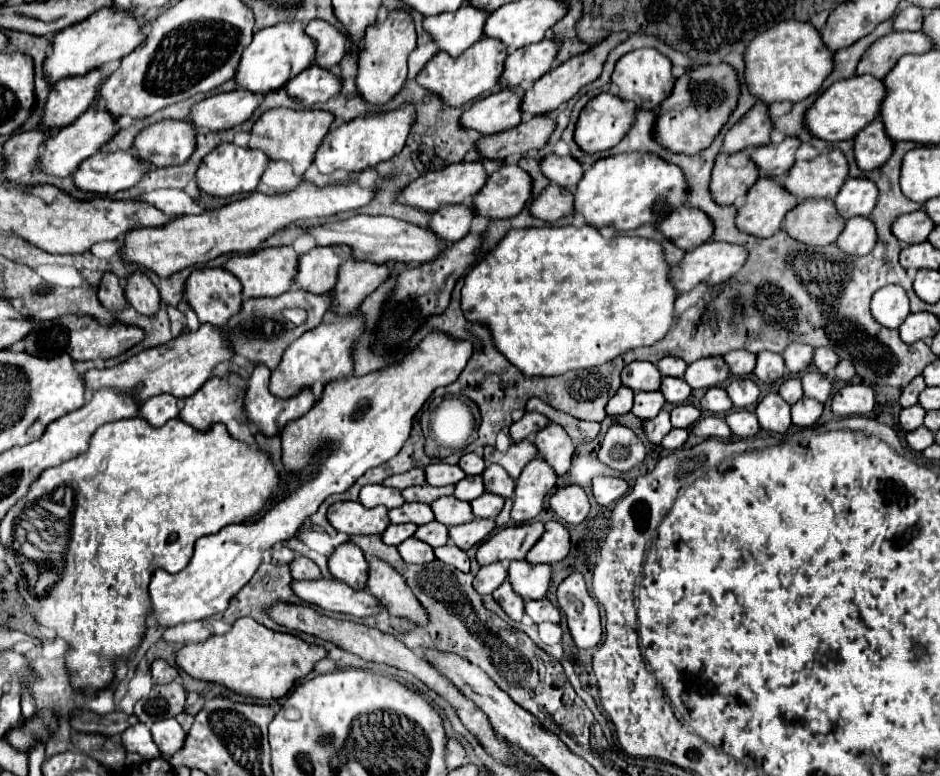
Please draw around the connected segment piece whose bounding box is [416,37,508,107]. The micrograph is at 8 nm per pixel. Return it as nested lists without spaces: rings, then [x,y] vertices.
[[[488,37],[480,39],[476,45],[468,47],[462,55],[458,57],[450,57],[446,53],[436,53],[432,61],[426,63],[426,67],[418,73],[416,81],[432,91],[438,93],[442,97],[442,101],[446,105],[464,105],[488,91],[492,91],[500,79],[502,79],[502,69],[504,69],[504,61],[508,57],[508,51],[504,49],[504,45],[498,45],[498,41],[490,41]]]

